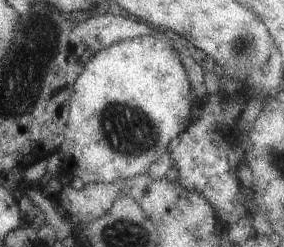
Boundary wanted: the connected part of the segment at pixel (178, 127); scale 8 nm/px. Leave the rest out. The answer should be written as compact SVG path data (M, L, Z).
M136 36L128 40L115 42L108 48L100 49L85 62L82 72L76 77L69 100L68 118L66 121L63 141L59 150L62 153L61 175L63 179L77 176L83 183L113 183L118 179L125 179L142 174L161 155L168 151L169 142L186 130L191 124L190 112L192 111L192 89L189 87L184 69L181 67L177 54L166 44L163 36Z

